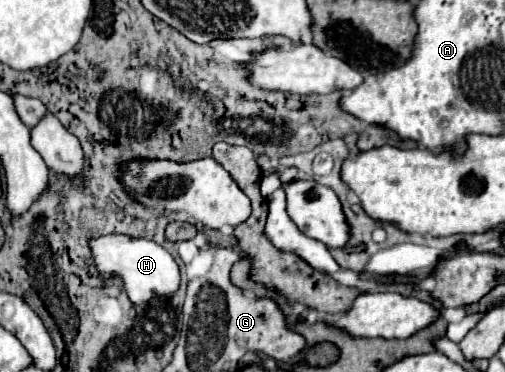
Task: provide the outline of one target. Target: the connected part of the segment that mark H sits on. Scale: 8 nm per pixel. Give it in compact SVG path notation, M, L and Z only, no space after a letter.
M106 234L88 240L90 260L102 278L118 276L132 304L150 304L154 298L172 298L180 288L180 268L176 260L156 242L124 234Z

